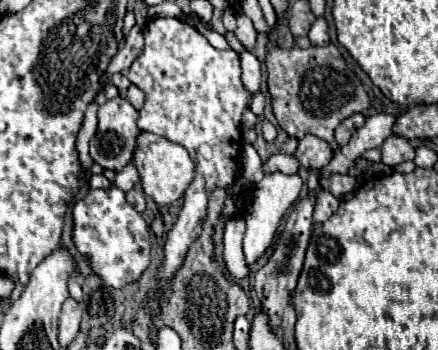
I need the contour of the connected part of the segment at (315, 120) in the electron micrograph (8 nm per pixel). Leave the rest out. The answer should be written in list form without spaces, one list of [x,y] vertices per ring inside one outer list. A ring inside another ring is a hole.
[[[267,42],[265,66],[271,106],[279,128],[285,130],[291,138],[297,138],[297,130],[305,130],[307,134],[327,140],[329,148],[339,152],[339,144],[333,138],[335,128],[349,116],[369,108],[367,92],[363,90],[355,72],[347,68],[341,52],[331,44],[323,48],[309,46],[307,50],[287,50]]]

